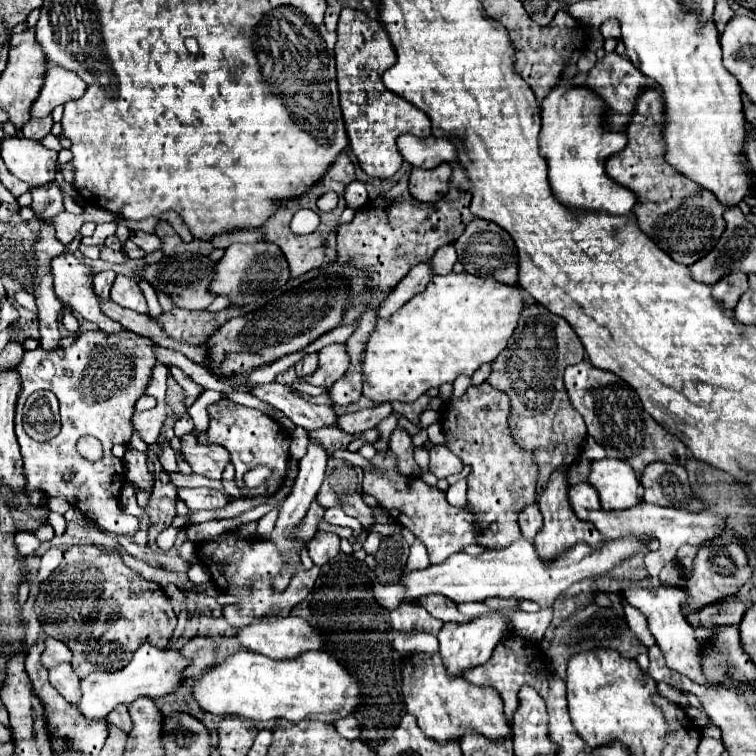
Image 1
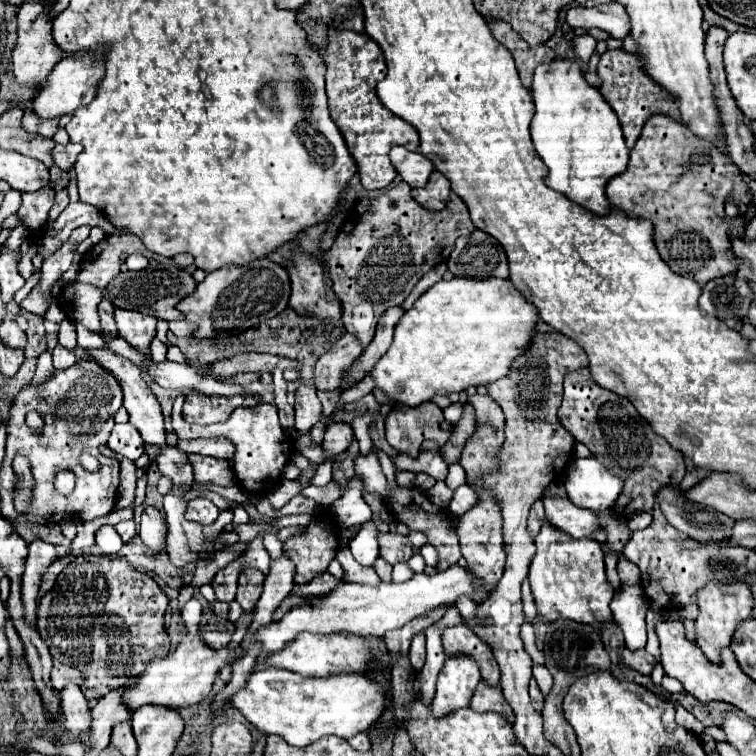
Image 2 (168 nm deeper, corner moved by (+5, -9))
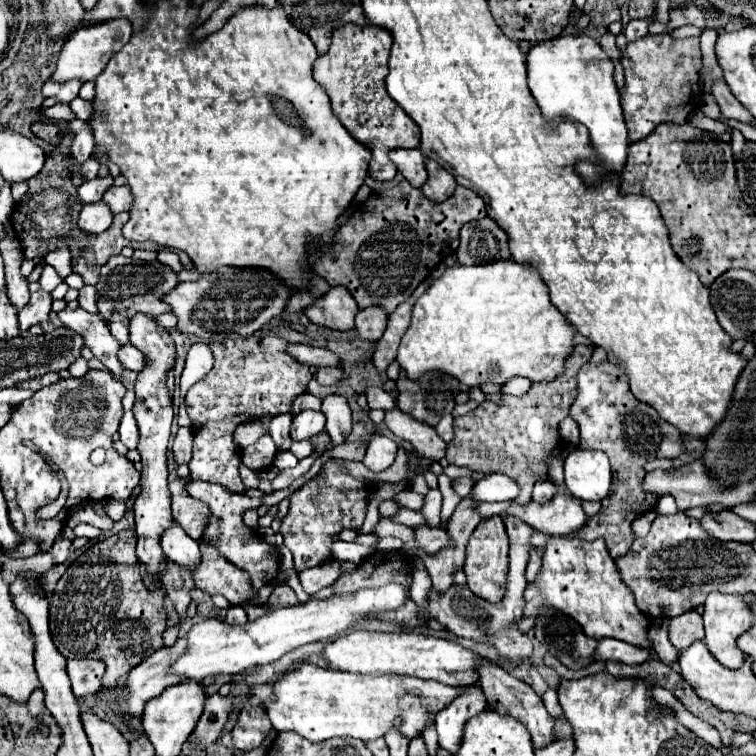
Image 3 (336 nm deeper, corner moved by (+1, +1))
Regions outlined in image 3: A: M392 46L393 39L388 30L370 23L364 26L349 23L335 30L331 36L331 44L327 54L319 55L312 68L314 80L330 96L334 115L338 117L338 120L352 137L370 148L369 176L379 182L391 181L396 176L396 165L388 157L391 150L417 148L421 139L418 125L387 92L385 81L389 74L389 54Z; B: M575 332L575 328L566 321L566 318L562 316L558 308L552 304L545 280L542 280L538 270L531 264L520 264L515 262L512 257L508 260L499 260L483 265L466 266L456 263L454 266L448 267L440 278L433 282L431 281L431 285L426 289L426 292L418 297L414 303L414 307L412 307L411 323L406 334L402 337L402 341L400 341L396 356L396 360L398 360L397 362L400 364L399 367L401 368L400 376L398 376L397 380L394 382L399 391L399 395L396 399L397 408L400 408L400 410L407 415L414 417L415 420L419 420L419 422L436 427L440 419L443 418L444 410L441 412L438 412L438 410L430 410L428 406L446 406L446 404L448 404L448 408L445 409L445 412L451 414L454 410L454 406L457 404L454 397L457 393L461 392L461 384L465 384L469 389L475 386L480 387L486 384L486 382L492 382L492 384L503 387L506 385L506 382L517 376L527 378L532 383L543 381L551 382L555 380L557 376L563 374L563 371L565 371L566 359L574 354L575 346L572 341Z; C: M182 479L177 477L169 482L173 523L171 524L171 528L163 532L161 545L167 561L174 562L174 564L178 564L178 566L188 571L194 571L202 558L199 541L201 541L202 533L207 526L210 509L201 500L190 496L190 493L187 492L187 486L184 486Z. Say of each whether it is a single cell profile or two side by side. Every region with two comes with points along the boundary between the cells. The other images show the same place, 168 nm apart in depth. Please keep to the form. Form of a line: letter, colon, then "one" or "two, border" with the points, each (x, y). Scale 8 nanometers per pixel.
A: one
B: two, border (400, 369), (412, 379), (418, 379), (429, 370), (440, 370), (452, 375), (461, 383)
C: two, border (173, 522), (175, 521), (193, 539), (198, 541)

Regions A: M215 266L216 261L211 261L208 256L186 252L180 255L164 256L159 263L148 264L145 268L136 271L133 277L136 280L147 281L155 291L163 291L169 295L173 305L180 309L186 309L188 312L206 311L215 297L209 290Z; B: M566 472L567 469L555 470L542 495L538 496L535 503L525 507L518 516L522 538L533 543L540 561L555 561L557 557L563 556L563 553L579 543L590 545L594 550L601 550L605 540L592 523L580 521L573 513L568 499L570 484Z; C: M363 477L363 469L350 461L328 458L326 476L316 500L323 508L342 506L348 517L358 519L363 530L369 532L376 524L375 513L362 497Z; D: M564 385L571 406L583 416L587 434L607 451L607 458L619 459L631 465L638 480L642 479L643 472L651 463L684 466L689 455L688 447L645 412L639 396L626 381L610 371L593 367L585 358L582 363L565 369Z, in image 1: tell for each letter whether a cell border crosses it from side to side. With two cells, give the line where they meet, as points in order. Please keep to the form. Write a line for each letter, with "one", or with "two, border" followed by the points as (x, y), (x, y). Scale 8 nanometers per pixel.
A: one
B: two, border (536, 502), (543, 519), (543, 524), (532, 542)
C: one
D: one

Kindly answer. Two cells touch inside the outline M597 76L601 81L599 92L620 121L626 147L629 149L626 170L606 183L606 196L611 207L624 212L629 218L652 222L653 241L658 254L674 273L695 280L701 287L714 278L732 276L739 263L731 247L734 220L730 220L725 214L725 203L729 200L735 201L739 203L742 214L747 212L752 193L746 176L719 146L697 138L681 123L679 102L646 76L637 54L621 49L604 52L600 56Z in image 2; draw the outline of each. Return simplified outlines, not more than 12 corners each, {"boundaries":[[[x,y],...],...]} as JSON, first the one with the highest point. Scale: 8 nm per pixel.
{"boundaries":[[[637,54],[600,56],[599,92],[626,147],[655,113],[680,121],[679,102],[644,73]],[[666,114],[644,123],[613,209],[704,287],[732,276],[752,199],[719,146]]]}

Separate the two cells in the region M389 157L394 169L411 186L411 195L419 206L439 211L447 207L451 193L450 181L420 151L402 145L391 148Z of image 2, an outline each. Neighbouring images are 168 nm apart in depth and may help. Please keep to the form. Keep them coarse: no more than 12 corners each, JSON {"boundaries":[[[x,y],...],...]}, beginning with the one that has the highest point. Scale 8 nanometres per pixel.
{"boundaries":[[[402,145],[389,157],[411,189],[426,186],[435,170],[427,156]],[[434,170],[424,187],[411,189],[419,206],[439,211],[447,207],[450,181]]]}

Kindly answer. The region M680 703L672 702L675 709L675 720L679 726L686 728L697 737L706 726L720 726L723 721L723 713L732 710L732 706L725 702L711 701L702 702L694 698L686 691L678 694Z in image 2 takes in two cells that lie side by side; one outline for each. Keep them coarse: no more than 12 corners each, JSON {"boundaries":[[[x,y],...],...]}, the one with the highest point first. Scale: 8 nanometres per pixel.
{"boundaries":[[[686,691],[680,703],[704,726],[720,726],[725,702],[702,702]],[[672,702],[675,720],[697,737],[704,730],[702,722],[678,702]]]}

